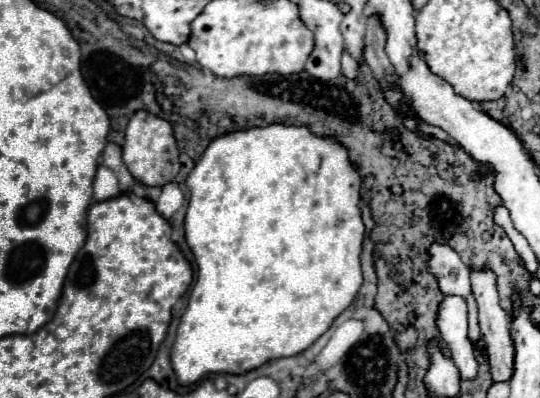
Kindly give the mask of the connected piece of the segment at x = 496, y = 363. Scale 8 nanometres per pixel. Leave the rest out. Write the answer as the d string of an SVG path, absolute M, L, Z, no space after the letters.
M471 270L471 286L473 294L479 306L479 326L483 340L487 344L487 354L489 354L489 366L491 366L491 376L497 382L509 380L511 378L511 360L513 360L513 344L511 344L511 322L507 312L499 304L499 290L497 290L497 276L493 270Z

